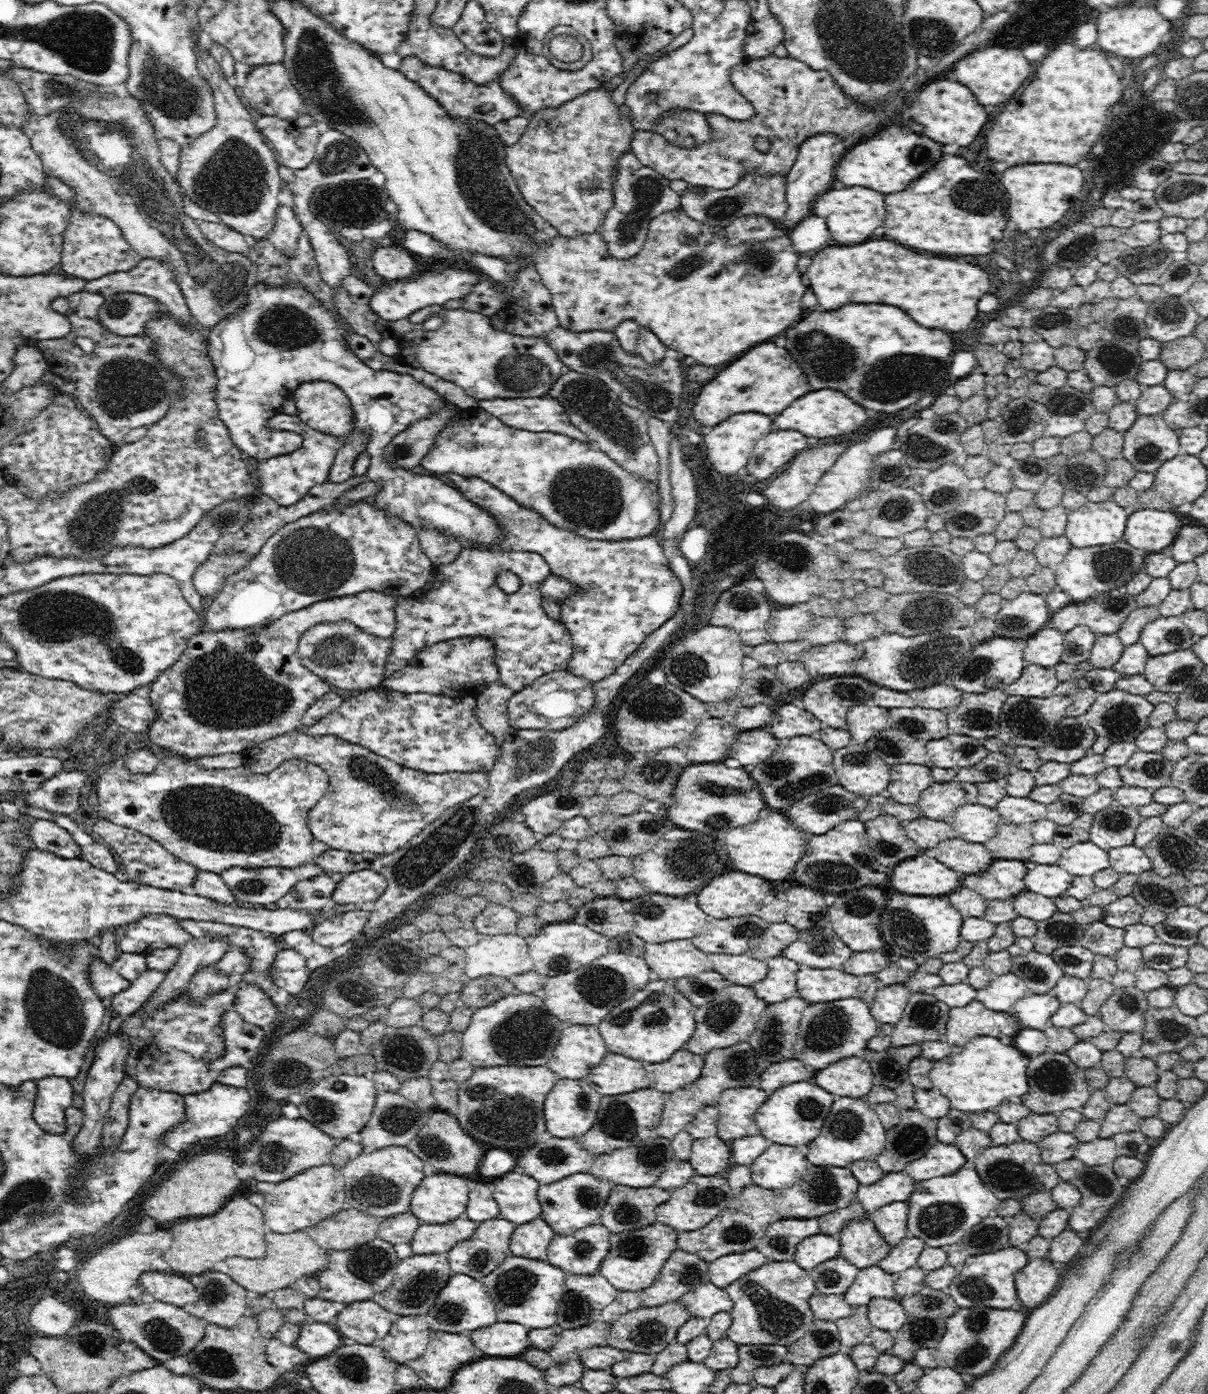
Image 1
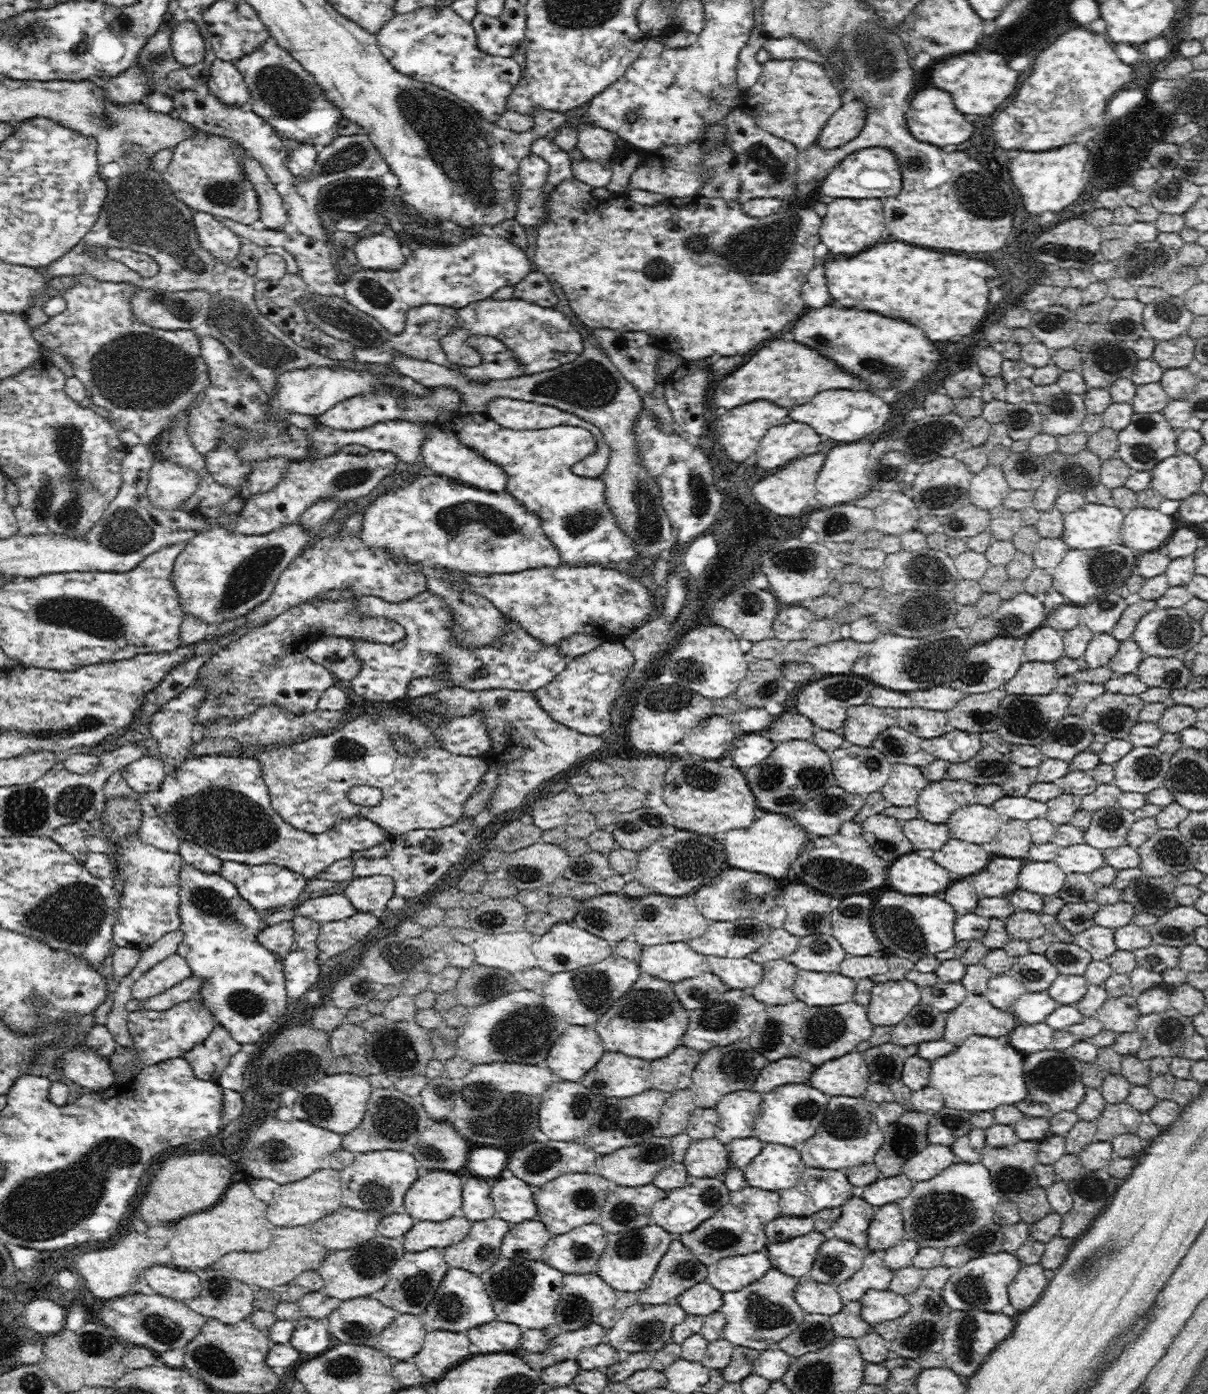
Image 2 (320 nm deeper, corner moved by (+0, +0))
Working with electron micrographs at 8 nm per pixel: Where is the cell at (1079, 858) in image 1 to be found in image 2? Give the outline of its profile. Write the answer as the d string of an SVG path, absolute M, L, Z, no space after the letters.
M1088 843L1062 847L1054 855L1054 860L1066 874L1083 872L1090 875L1096 868L1105 865L1103 851Z

